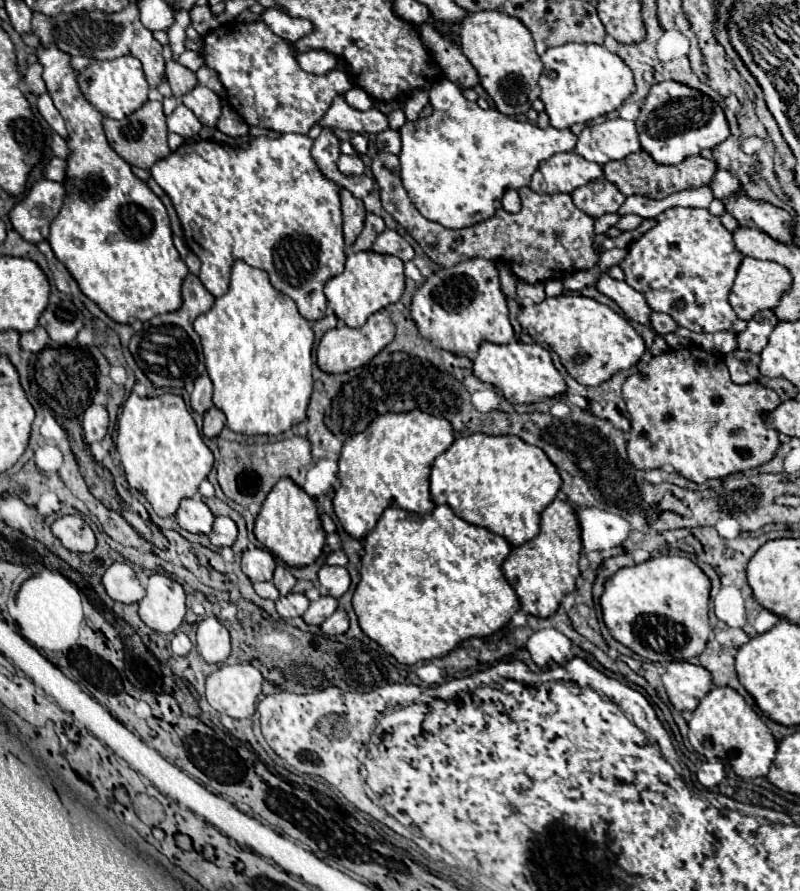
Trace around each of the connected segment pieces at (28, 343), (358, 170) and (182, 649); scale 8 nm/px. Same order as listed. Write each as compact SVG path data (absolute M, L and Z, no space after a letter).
M36 325L32 331L20 335L20 349L28 351L28 353L38 353L48 345L48 341L50 341L50 337L48 337L46 329Z
M340 155L338 169L342 173L348 173L348 175L362 175L364 173L364 163L358 155Z
M178 631L178 633L174 635L170 647L172 647L172 651L174 651L176 655L188 655L188 651L192 649L192 643L190 643L190 639L188 639L184 633Z

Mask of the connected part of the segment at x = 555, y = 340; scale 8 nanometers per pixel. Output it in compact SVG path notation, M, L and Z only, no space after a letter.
M582 295L548 297L538 305L524 307L518 321L534 341L544 341L560 357L566 371L578 383L590 387L608 381L622 369L630 369L646 350L644 339L634 331L626 317Z

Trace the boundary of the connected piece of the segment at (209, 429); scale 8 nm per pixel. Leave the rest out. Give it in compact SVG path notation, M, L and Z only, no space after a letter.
M212 407L212 409L208 409L204 413L204 429L202 431L204 431L206 437L220 435L220 431L224 429L224 425L226 425L226 417L224 417L224 413L220 409Z

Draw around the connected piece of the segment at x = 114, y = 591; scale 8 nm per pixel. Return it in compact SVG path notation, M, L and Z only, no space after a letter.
M112 563L102 575L102 585L118 603L138 603L146 593L132 567L126 563Z

